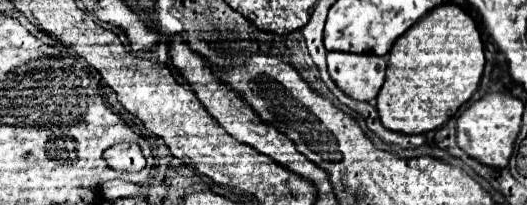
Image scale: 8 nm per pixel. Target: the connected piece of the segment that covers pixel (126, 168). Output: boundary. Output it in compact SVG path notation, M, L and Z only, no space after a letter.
M121 142L105 150L107 164L117 172L141 172L145 168L145 156L133 142Z

